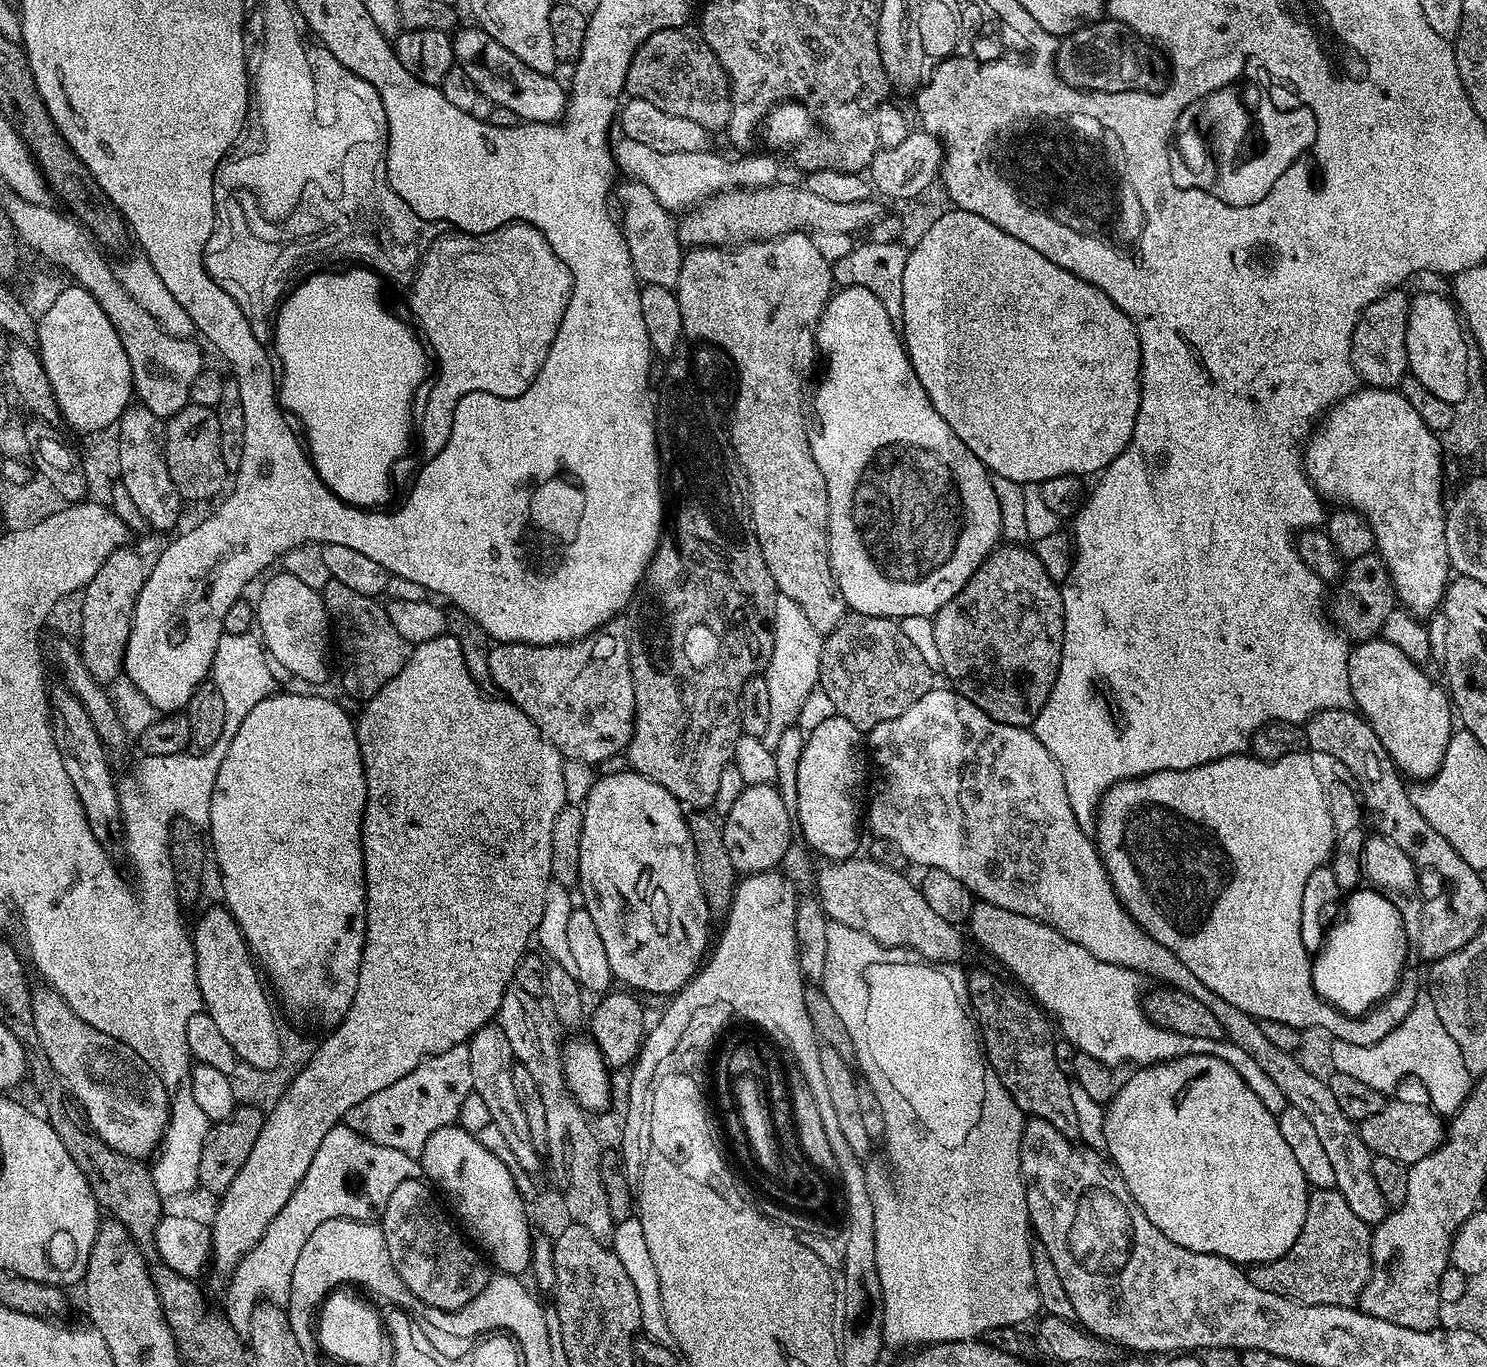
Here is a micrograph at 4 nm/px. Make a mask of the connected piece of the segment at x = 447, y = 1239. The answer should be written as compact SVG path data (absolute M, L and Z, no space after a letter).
M418 1179L402 1182L402 1186L397 1186L394 1194L390 1194L390 1202L386 1202L386 1210L382 1217L386 1250L390 1254L390 1262L398 1278L402 1278L406 1290L410 1290L414 1298L418 1298L426 1307L436 1307L443 1312L459 1312L462 1306L478 1298L478 1294L482 1294L486 1282L490 1279L489 1265L481 1249L457 1227L453 1217L445 1211L434 1192L432 1197L431 1191L433 1192L433 1189L423 1179Z

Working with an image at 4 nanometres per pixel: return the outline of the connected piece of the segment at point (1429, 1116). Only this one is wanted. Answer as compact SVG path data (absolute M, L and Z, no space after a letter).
M1396 1100L1385 1103L1378 1114L1370 1114L1370 1118L1359 1121L1358 1131L1362 1142L1376 1156L1394 1158L1399 1164L1411 1166L1426 1154L1430 1154L1439 1146L1444 1138L1446 1124L1443 1119L1427 1103L1411 1104L1408 1100Z

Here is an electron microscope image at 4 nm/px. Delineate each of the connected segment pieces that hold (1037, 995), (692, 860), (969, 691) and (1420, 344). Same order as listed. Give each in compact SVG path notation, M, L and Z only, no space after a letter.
M973 903L971 928L973 938L986 951L993 952L1025 984L1023 987L1030 993L1031 999L1045 1013L1051 1014L1054 1020L1056 1015L1059 1035L1069 1040L1077 1052L1090 1054L1090 1058L1098 1058L1098 1062L1109 1066L1161 1064L1163 1060L1190 1054L1222 1058L1222 1062L1234 1066L1234 1070L1242 1074L1242 1082L1246 1082L1246 1086L1250 1086L1250 1090L1262 1100L1262 1106L1266 1106L1269 1114L1278 1114L1283 1108L1289 1107L1282 1090L1278 1090L1278 1086L1274 1086L1274 1082L1262 1074L1258 1062L1254 1062L1246 1050L1234 1046L1226 1038L1190 1038L1155 1024L1142 1007L1140 973L1102 962L1094 958L1090 950L1082 950L1078 942L1062 938L1058 930L1034 918L1014 914L1014 910L1002 910L1002 906Z
M623 771L612 772L609 776L601 775L592 783L590 794L582 805L584 821L582 822L581 856L578 858L578 870L580 871L578 890L584 895L583 907L588 910L591 918L594 918L594 925L598 926L599 937L602 938L602 943L606 948L606 957L609 959L609 968L613 977L624 983L621 985L627 986L637 993L653 992L656 996L668 998L679 992L681 988L685 988L702 967L702 961L710 948L710 940L708 944L710 913L698 878L694 842L690 838L685 809L676 796L670 794L670 790L666 790L666 786L658 786L658 782L646 778L638 772Z
M1005 543L1003 546L993 548L991 554L982 562L982 566L978 566L978 570L970 578L970 582L966 582L966 586L962 586L960 593L954 598L950 598L950 602L946 602L946 606L942 606L942 610L938 610L936 615L931 617L931 622L934 626L936 656L940 660L942 672L948 675L949 681L947 680L947 683L955 691L962 693L970 702L974 702L974 706L978 706L983 710L990 719L1009 724L1010 726L1028 728L1035 725L1042 706L1046 706L1046 698L1050 698L1050 690L1056 681L1058 666L1062 658L1064 607L1062 606L1060 590L1061 585L1050 578L1050 574L1042 567L1040 559L1037 558L1035 551L1031 547Z
M1424 292L1421 296L1411 297L1406 326L1408 371L1426 386L1426 390L1430 390L1430 394L1453 406L1469 395L1468 346L1470 348L1461 317L1447 295Z

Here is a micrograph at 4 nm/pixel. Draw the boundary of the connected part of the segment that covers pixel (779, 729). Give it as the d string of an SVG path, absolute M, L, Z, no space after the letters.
M777 595L774 602L772 633L774 650L768 659L767 668L762 673L770 690L770 722L768 732L762 739L765 744L776 746L783 738L784 731L797 723L802 702L806 702L806 698L817 691L820 683L819 659L822 658L824 641L822 633L814 630L814 626L806 618L806 613L798 606L798 602L794 602L794 598L782 595Z

